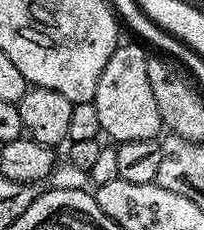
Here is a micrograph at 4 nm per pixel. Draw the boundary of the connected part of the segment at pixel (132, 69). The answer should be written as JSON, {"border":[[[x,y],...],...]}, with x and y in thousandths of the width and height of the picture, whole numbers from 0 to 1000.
{"border":[[[578,187],[485,339],[485,374],[466,374],[451,448],[485,491],[485,548],[500,578],[520,596],[534,587],[554,604],[539,613],[574,626],[770,609],[799,574],[779,457],[740,396],[740,339],[721,339],[716,213],[686,187],[672,191]]]}

